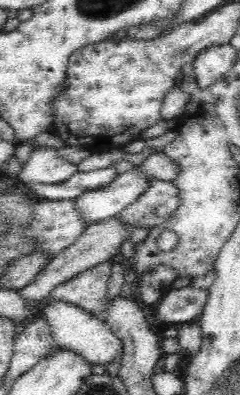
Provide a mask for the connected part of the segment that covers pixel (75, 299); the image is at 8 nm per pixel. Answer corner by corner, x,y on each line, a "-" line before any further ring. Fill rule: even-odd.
104,261
92,268
83,269
51,289
50,296
44,298
41,305
46,306
52,300
58,300
102,317
108,303
108,282
112,266
110,261

